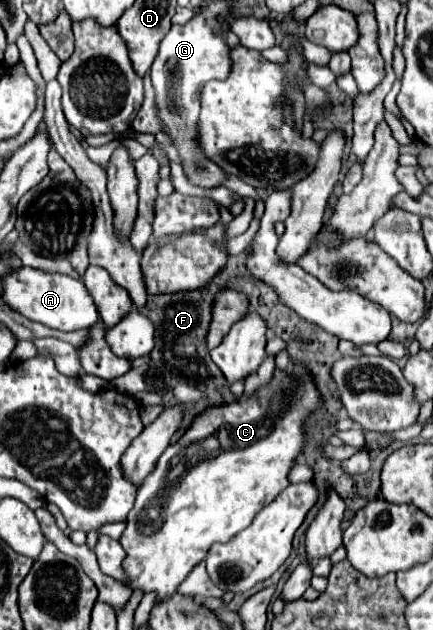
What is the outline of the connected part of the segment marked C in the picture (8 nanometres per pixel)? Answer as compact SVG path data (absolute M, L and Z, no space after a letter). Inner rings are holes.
M295 365L293 375L275 369L269 387L259 389L257 397L239 397L237 403L213 407L195 417L185 435L165 449L155 469L145 477L137 491L135 507L127 515L127 527L119 539L125 549L123 571L129 589L153 591L155 603L171 597L187 573L205 559L213 543L225 543L245 529L259 509L269 505L287 485L289 471L303 449L303 421L319 405L319 393L307 369Z

